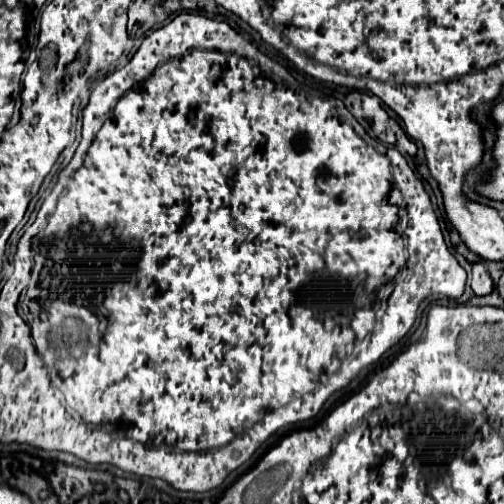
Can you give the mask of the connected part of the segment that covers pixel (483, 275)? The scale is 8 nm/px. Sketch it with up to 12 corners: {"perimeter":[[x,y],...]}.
{"perimeter":[[481,263],[473,265],[471,287],[475,295],[489,295],[493,279]]}

